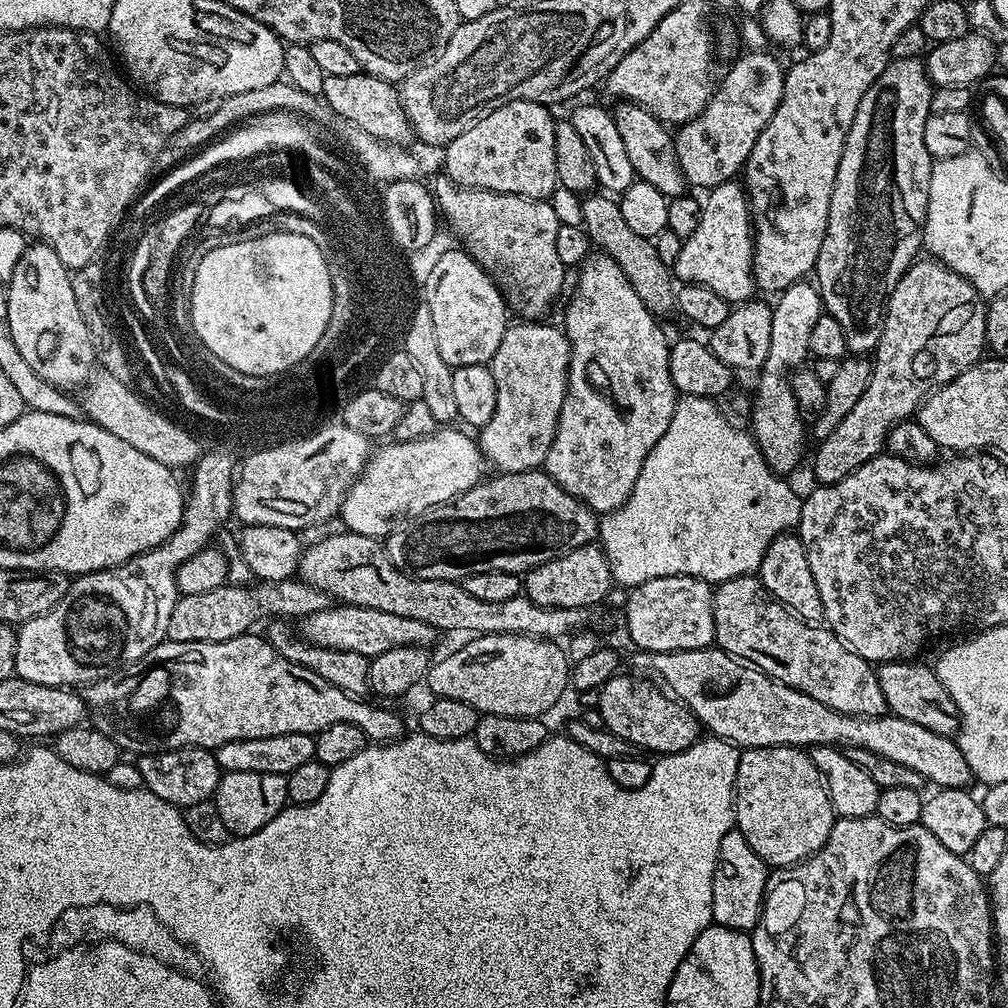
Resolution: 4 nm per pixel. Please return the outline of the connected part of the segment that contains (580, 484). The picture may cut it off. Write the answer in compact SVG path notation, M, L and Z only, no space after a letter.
M603 250L593 251L584 259L583 264L579 265L576 276L576 289L572 292L572 297L568 300L568 309L564 312L564 324L562 331L568 340L568 345L572 347L568 355L568 389L562 402L562 410L558 414L558 426L554 434L554 440L550 442L550 450L546 454L542 465L543 471L562 490L566 490L574 498L578 498L587 508L592 509L597 514L607 514L613 512L615 508L620 508L630 498L634 490L634 482L638 482L638 473L642 471L642 462L646 462L646 454L654 450L658 438L666 434L666 426L670 426L670 418L674 418L674 410L678 393L674 382L670 378L670 362L668 361L668 349L670 340L664 337L664 332L660 329L660 324L655 320L653 309L647 308L642 302L642 298L634 290L634 286L619 269L618 263Z

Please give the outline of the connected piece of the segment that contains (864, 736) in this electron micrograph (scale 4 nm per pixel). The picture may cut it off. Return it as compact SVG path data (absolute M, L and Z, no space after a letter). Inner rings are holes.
M709 646L707 648L699 648L698 650L682 650L681 652L641 652L639 650L633 651L632 664L637 673L641 677L651 678L653 681L661 680L665 684L663 687L667 689L669 693L684 707L689 708L697 720L705 729L708 728L713 737L721 740L728 740L730 743L739 746L741 749L746 748L786 748L789 746L815 746L818 744L831 744L833 746L847 746L848 748L865 748L870 750L874 754L878 754L882 758L890 758L890 762L898 762L902 766L906 766L910 770L918 770L918 774L922 774L925 781L929 785L935 786L937 789L942 788L962 788L967 789L968 783L973 783L974 777L972 774L972 767L966 762L966 758L962 754L959 744L951 736L943 736L942 734L934 734L934 730L930 730L926 726L918 726L918 722L906 722L906 718L898 718L891 714L885 714L882 716L847 716L841 712L835 712L830 706L822 706L822 702L818 702L814 698L810 698L804 692L794 690L789 684L782 684L778 680L772 679L772 677L766 675L765 672L761 672L759 668L752 667L751 664L745 664L743 660L738 660L734 656L729 656L728 653L723 652L718 646Z

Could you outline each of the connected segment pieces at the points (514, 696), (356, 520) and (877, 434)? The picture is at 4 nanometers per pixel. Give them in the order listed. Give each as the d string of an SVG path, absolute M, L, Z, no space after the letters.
M518 634L477 635L469 640L472 640L469 644L462 645L457 652L442 657L429 667L426 685L433 697L465 703L479 714L540 718L545 715L543 712L550 711L559 702L564 691L569 691L570 661L567 651L557 641Z
M456 426L441 427L430 436L419 437L410 442L388 443L392 444L378 449L377 452L375 449L369 455L363 472L344 495L342 517L349 532L377 538L387 537L393 529L408 520L411 512L429 512L430 509L437 508L439 504L461 496L466 490L470 490L475 484L480 483L485 475L486 461L484 455L480 453L479 443L473 437L471 440L466 433L459 432Z
M920 258L912 263L906 274L902 274L894 294L888 300L879 344L872 356L870 385L866 386L858 406L854 406L854 410L850 410L850 414L842 418L839 426L825 440L819 441L816 465L812 468L813 474L820 479L817 481L824 486L836 484L854 470L858 470L858 466L862 466L885 449L887 436L892 429L900 422L911 419L929 393L950 383L958 374L976 364L986 350L986 316L985 301L965 276L950 270L935 258Z

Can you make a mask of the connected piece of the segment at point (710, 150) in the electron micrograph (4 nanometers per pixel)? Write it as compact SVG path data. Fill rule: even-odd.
M768 52L746 53L741 60L733 62L732 69L725 76L723 73L712 101L689 124L681 124L675 129L678 166L689 185L697 184L703 190L711 190L733 179L743 169L750 158L750 150L754 150L754 142L758 142L758 134L766 130L770 118L774 118L774 110L778 110L778 102L782 102L785 71L785 65L780 65Z

